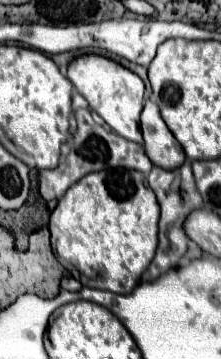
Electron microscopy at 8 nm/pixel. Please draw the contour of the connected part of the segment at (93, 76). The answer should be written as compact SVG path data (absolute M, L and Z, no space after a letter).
M81 54L71 60L67 68L67 78L77 88L77 92L89 102L89 108L95 110L111 126L113 132L117 132L119 136L131 142L142 144L144 148L144 140L139 128L139 114L143 110L145 84L137 74L133 74L125 66L101 54Z

